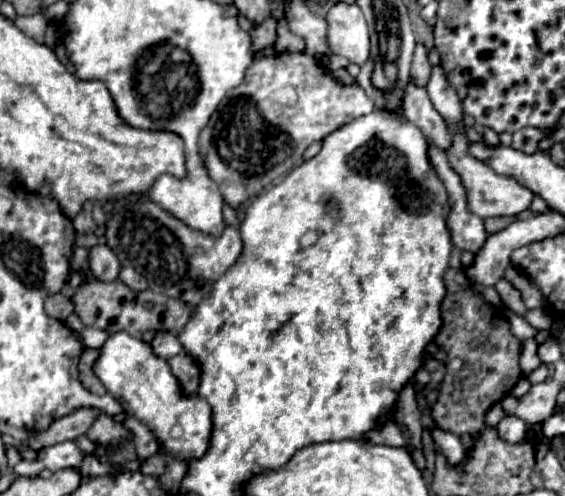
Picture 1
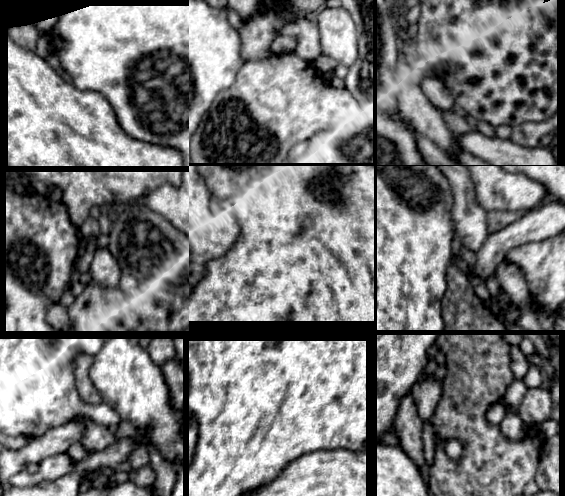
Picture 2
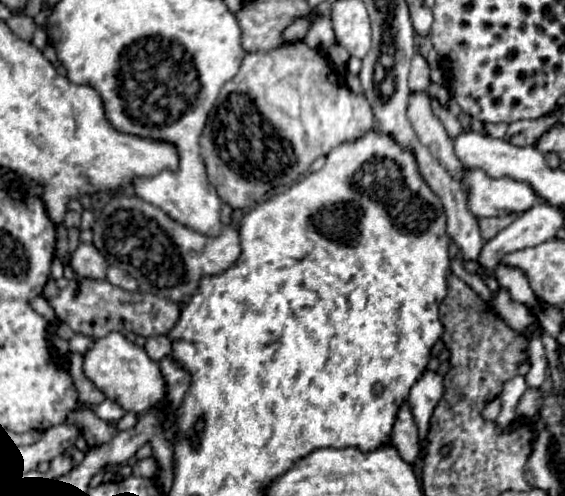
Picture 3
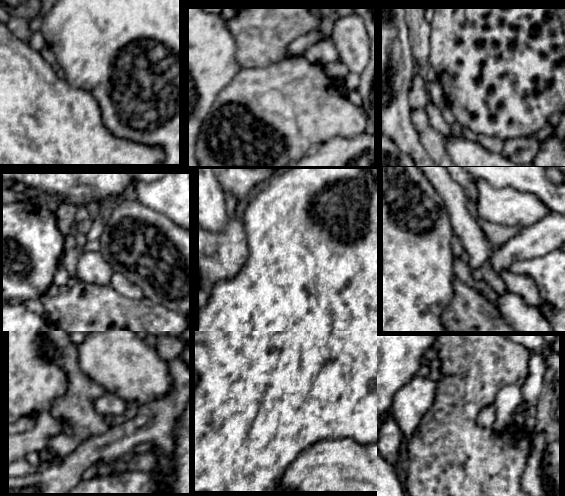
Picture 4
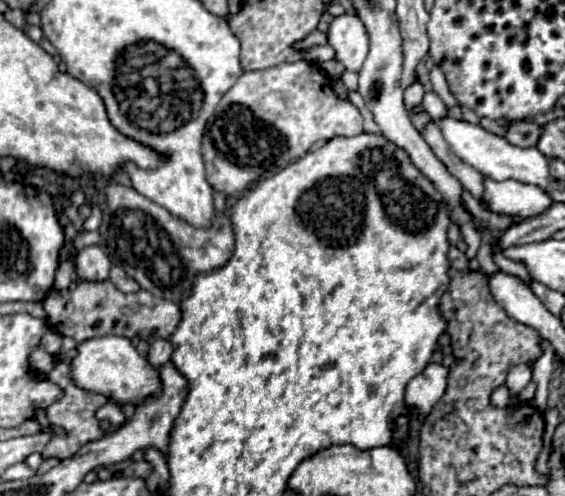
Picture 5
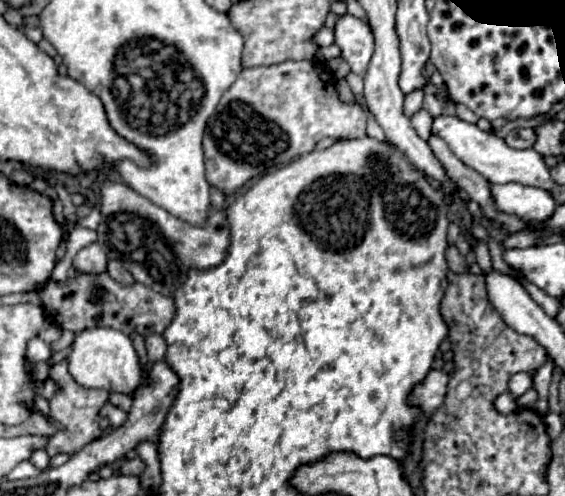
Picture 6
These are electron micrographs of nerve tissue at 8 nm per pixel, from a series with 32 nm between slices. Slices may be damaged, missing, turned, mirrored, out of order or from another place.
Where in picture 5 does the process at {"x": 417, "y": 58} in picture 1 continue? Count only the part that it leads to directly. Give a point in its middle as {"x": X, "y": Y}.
{"x": 415, "y": 92}

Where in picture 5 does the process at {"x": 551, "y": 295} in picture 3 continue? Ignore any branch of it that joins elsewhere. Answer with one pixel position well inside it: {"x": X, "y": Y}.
{"x": 563, "y": 265}

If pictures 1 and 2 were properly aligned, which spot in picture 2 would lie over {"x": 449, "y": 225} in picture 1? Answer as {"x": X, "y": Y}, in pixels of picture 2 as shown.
{"x": 452, "y": 218}

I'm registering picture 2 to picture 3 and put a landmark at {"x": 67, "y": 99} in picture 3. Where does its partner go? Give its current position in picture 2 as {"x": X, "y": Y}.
{"x": 75, "y": 105}

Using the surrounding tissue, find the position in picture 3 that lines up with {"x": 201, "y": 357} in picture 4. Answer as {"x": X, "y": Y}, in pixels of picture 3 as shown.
{"x": 187, "y": 357}

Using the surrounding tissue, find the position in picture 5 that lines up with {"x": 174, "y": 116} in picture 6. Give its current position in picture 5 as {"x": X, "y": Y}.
{"x": 173, "y": 118}

